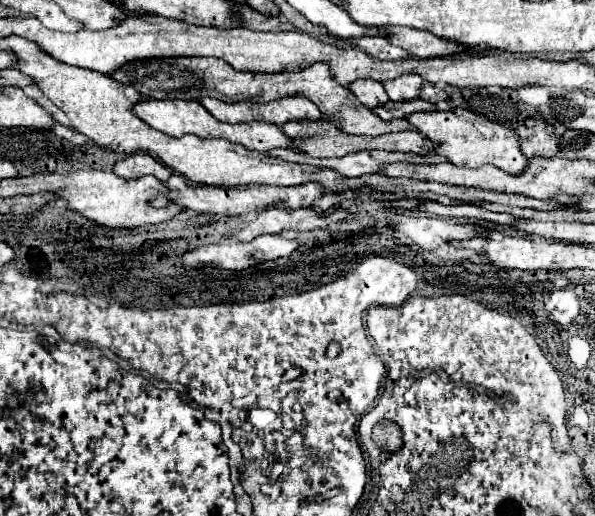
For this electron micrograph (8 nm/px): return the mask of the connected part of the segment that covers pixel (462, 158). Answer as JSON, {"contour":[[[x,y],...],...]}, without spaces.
{"contour":[[[463,107],[451,109],[451,111],[427,111],[427,113],[411,113],[407,115],[407,121],[421,131],[423,125],[423,135],[427,139],[431,139],[433,143],[437,143],[437,155],[447,157],[453,165],[457,167],[481,167],[481,165],[495,165],[511,175],[519,175],[525,165],[527,165],[527,157],[521,153],[519,149],[519,139],[517,133],[493,123],[485,117],[479,117]]]}

